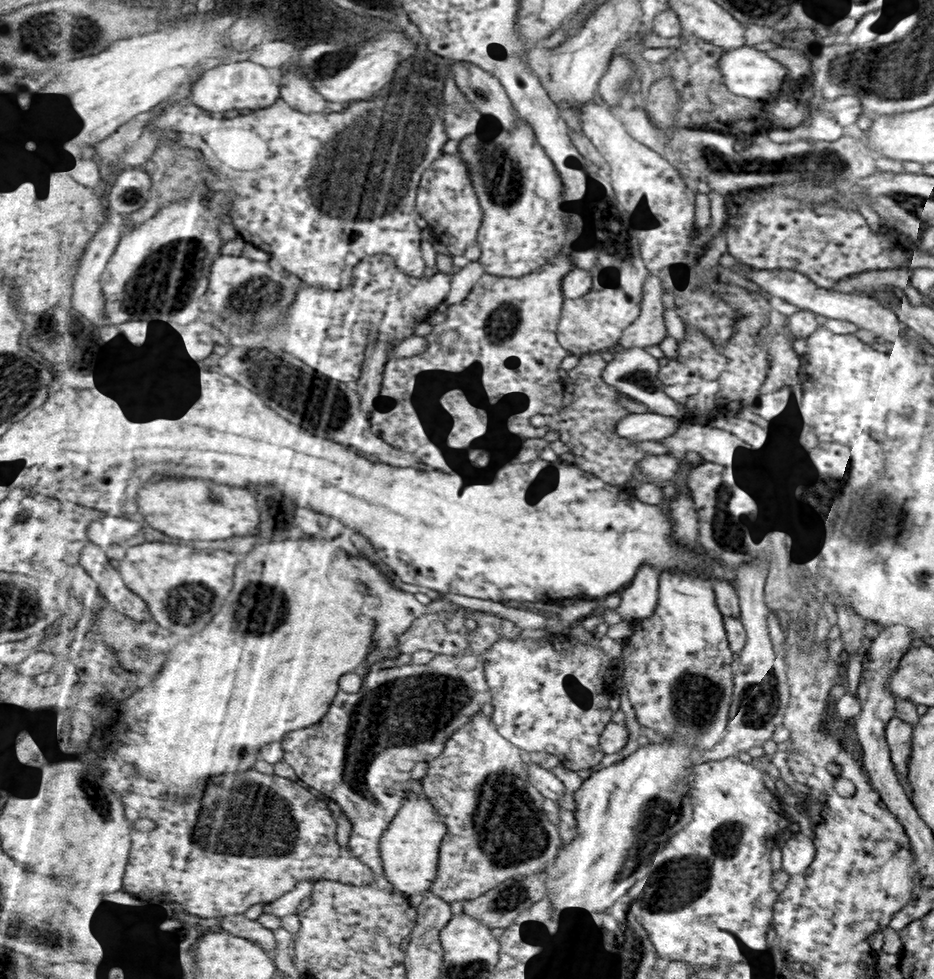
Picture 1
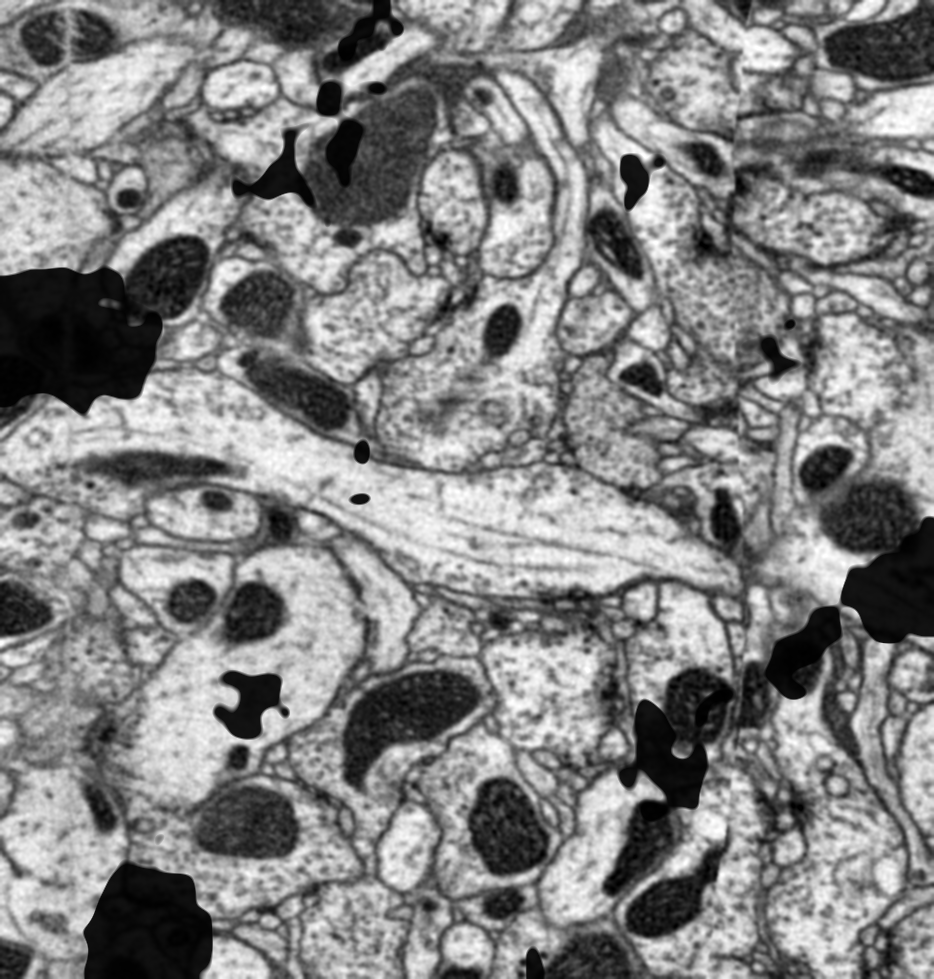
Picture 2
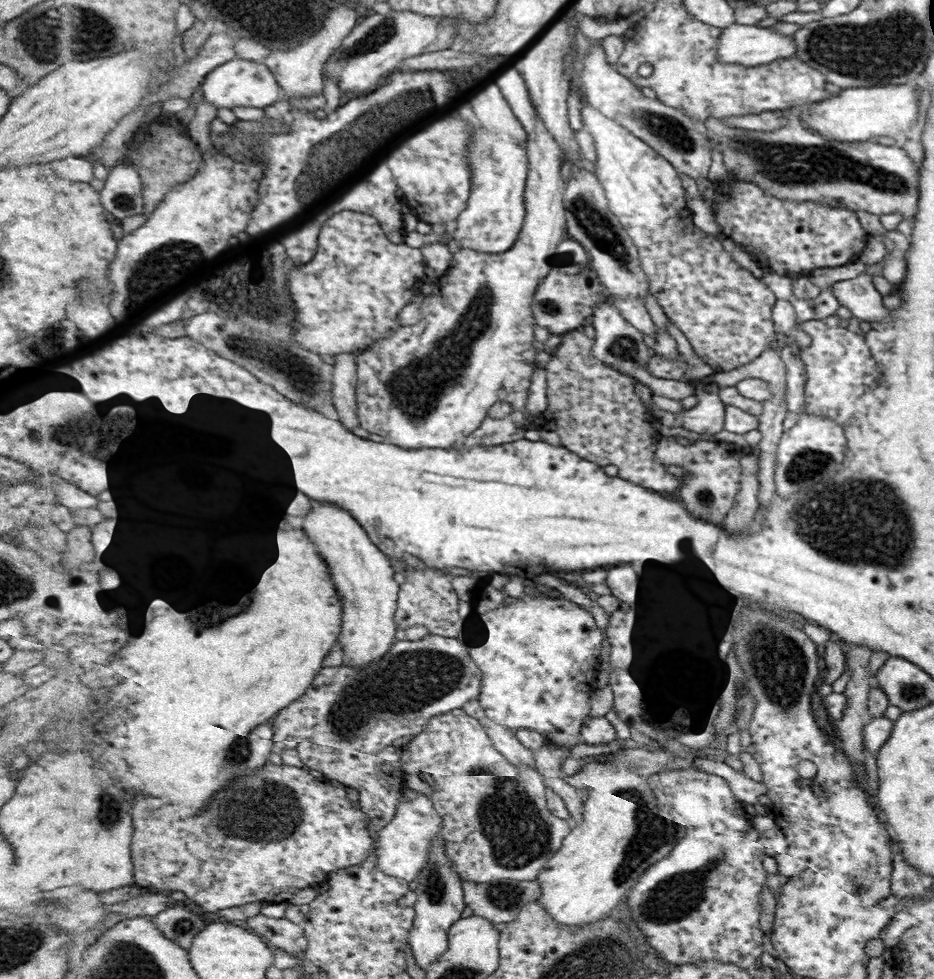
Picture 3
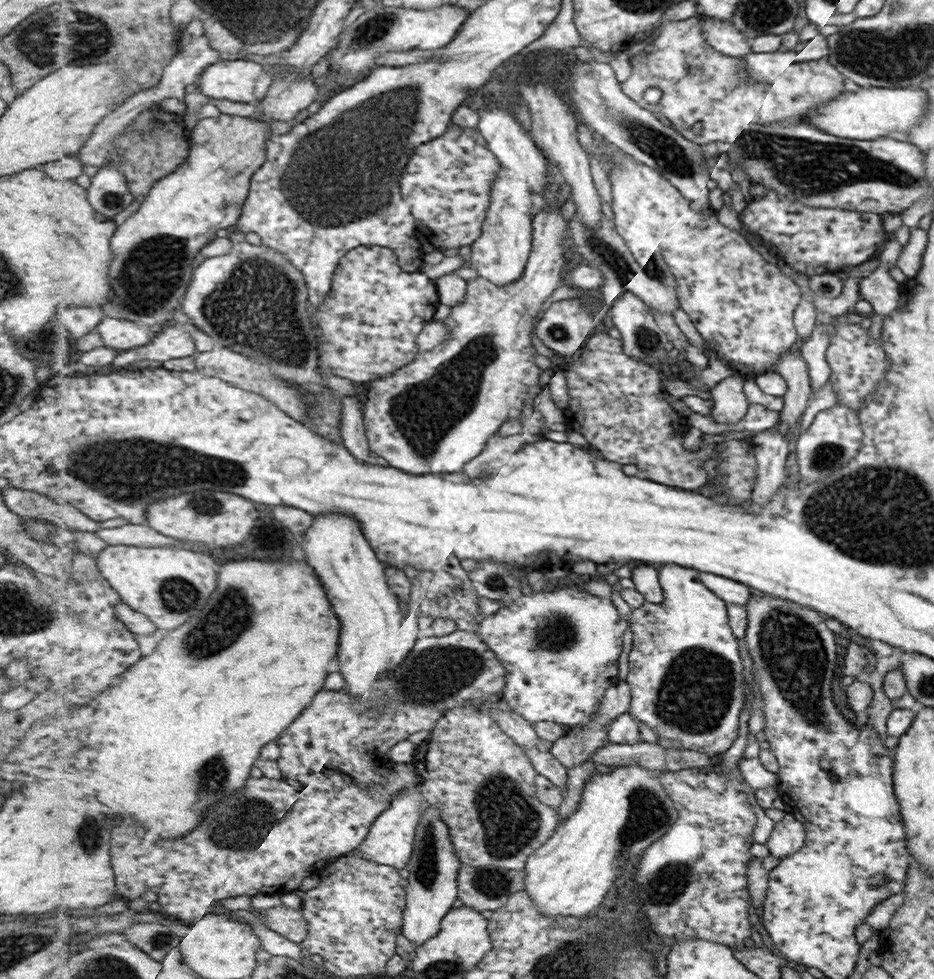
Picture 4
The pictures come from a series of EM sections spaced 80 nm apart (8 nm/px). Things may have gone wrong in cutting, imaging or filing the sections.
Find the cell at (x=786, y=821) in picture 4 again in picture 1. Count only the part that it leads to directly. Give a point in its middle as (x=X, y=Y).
(x=797, y=855)

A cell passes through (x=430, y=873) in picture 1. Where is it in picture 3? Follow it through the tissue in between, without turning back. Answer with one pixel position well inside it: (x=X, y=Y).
(x=404, y=847)

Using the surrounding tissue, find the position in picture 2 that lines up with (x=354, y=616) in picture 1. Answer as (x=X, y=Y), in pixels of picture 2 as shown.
(x=359, y=617)

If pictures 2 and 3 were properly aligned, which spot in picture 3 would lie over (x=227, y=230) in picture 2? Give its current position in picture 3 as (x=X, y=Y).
(x=230, y=237)

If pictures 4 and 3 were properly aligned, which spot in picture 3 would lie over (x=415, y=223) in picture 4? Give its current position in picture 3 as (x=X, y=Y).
(x=398, y=190)

